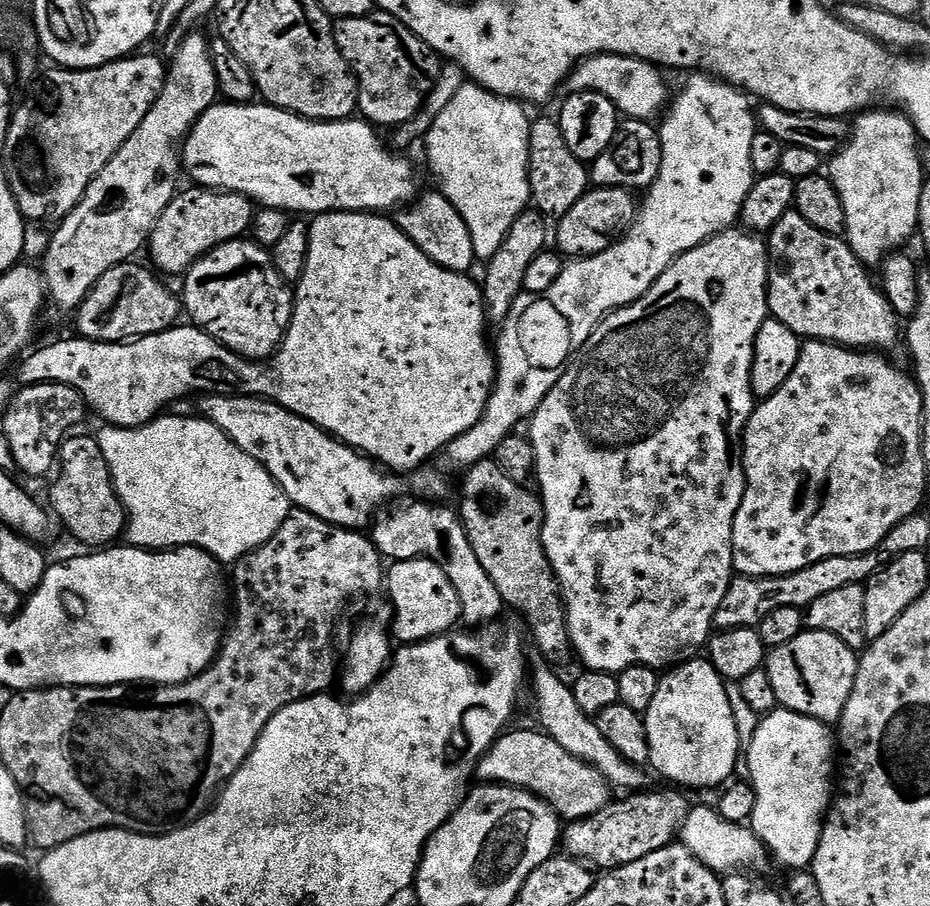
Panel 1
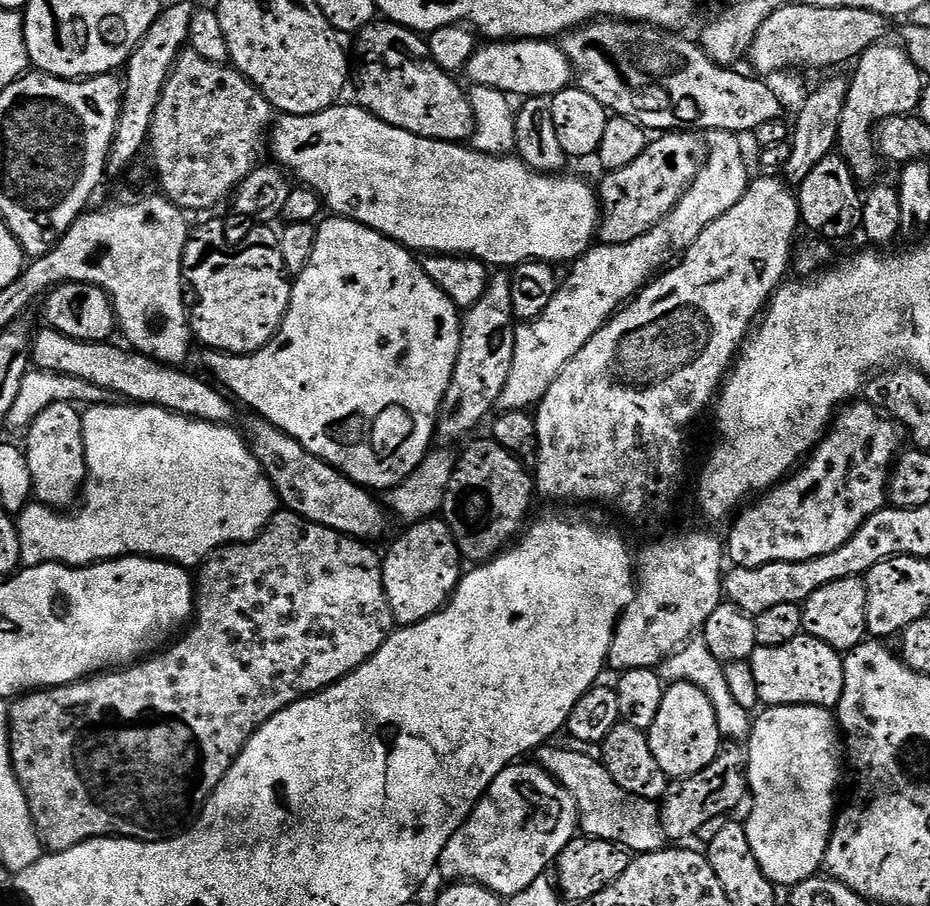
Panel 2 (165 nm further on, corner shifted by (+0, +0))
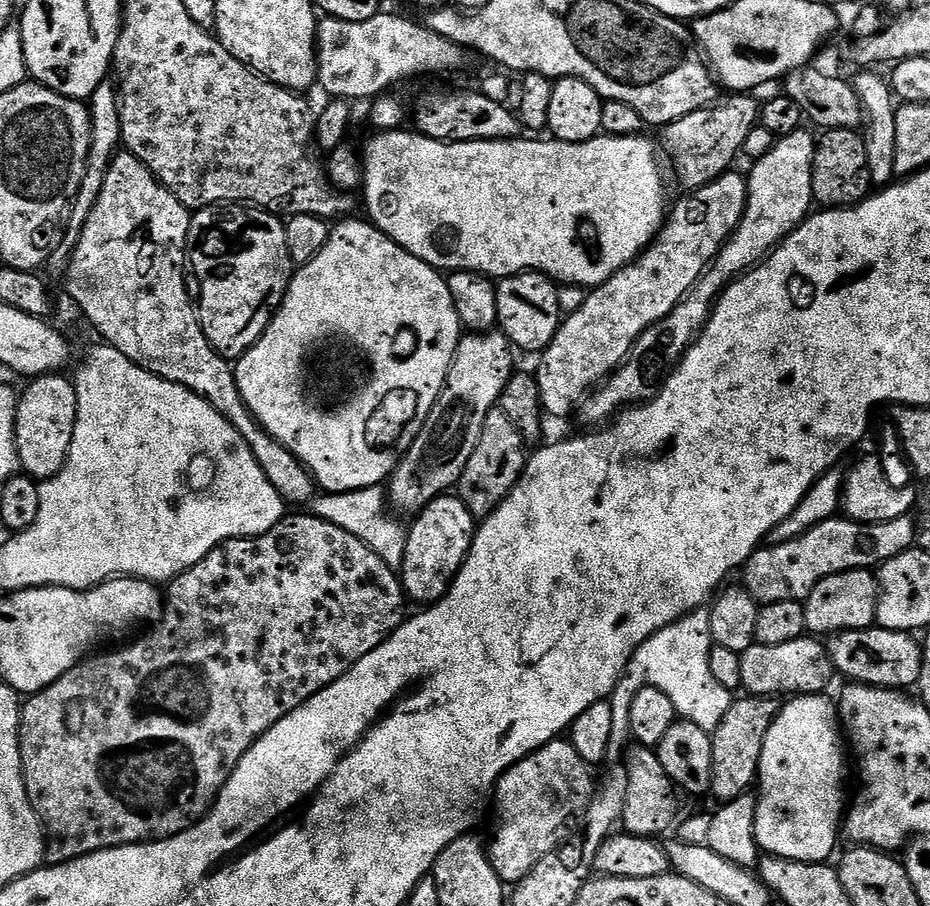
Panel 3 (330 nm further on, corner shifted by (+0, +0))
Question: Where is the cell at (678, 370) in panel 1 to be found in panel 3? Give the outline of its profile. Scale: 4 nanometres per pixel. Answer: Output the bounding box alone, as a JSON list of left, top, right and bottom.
[583,130,816,421]

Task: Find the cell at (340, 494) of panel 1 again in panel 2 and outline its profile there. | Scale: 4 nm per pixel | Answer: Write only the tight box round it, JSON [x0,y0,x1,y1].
[30,326,236,426]

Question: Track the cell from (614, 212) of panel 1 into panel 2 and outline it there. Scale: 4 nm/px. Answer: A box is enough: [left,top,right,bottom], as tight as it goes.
[598,130,708,244]

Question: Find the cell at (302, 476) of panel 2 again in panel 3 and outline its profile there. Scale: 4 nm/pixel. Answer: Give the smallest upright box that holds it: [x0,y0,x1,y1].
[62,150,314,505]

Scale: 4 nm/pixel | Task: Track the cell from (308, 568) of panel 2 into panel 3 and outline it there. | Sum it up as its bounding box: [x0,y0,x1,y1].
[20,515,398,865]

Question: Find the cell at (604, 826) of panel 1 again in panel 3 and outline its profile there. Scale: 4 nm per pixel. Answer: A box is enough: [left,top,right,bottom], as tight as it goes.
[710,695,782,805]

